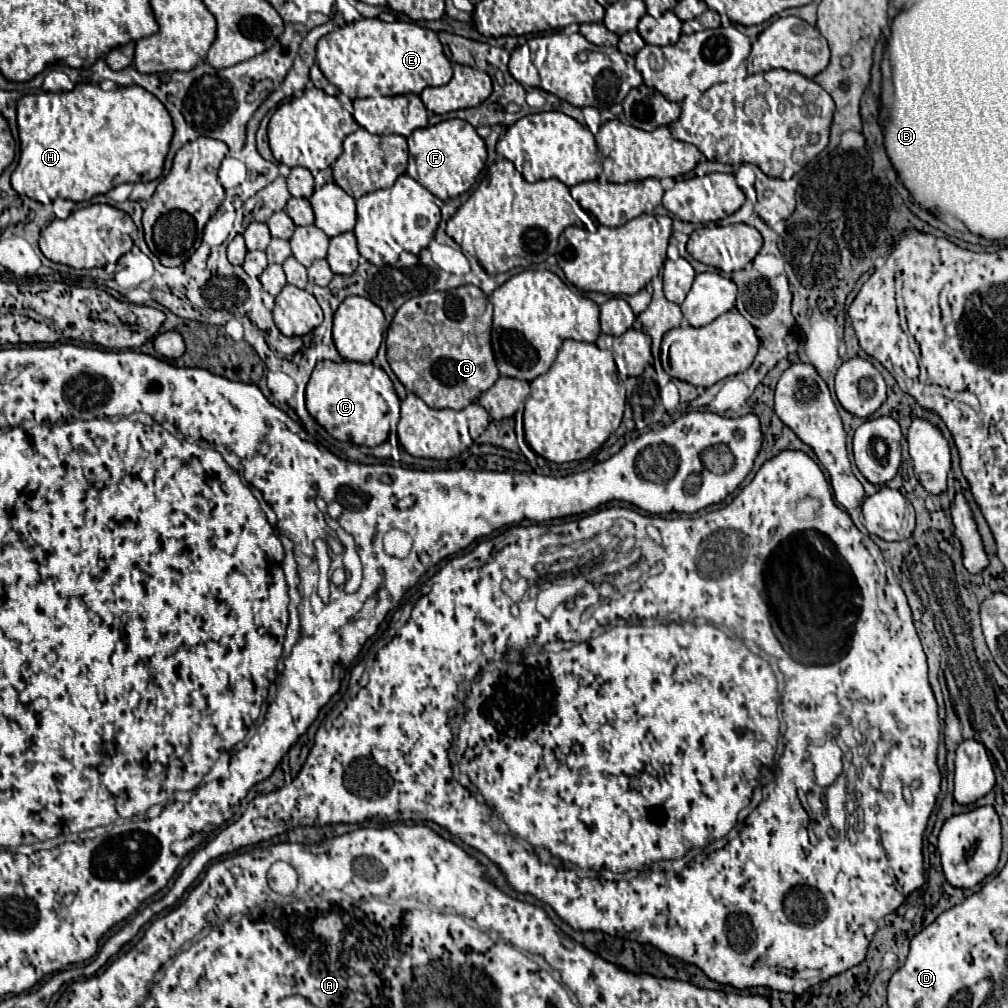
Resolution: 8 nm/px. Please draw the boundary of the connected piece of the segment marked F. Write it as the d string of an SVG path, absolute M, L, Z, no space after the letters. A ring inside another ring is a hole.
M447 119L409 135L409 175L439 199L451 199L471 189L485 167L485 141L463 119Z

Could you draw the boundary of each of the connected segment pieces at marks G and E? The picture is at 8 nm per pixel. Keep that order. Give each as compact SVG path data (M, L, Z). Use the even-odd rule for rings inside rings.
M475 285L417 295L399 307L387 329L387 361L407 391L421 397L429 407L463 409L499 379L491 349L491 317L493 307L487 295Z
M359 19L321 37L317 43L317 65L329 83L351 101L371 97L373 93L419 95L425 87L449 83L453 75L437 33L417 23L385 23L381 19Z

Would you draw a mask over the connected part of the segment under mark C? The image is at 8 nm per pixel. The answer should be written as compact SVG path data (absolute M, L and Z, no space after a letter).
M320 361L311 373L305 393L307 411L337 441L377 447L385 443L390 434L389 443L396 447L399 445L397 432L390 431L393 427L397 429L401 400L395 394L387 373L373 363Z

